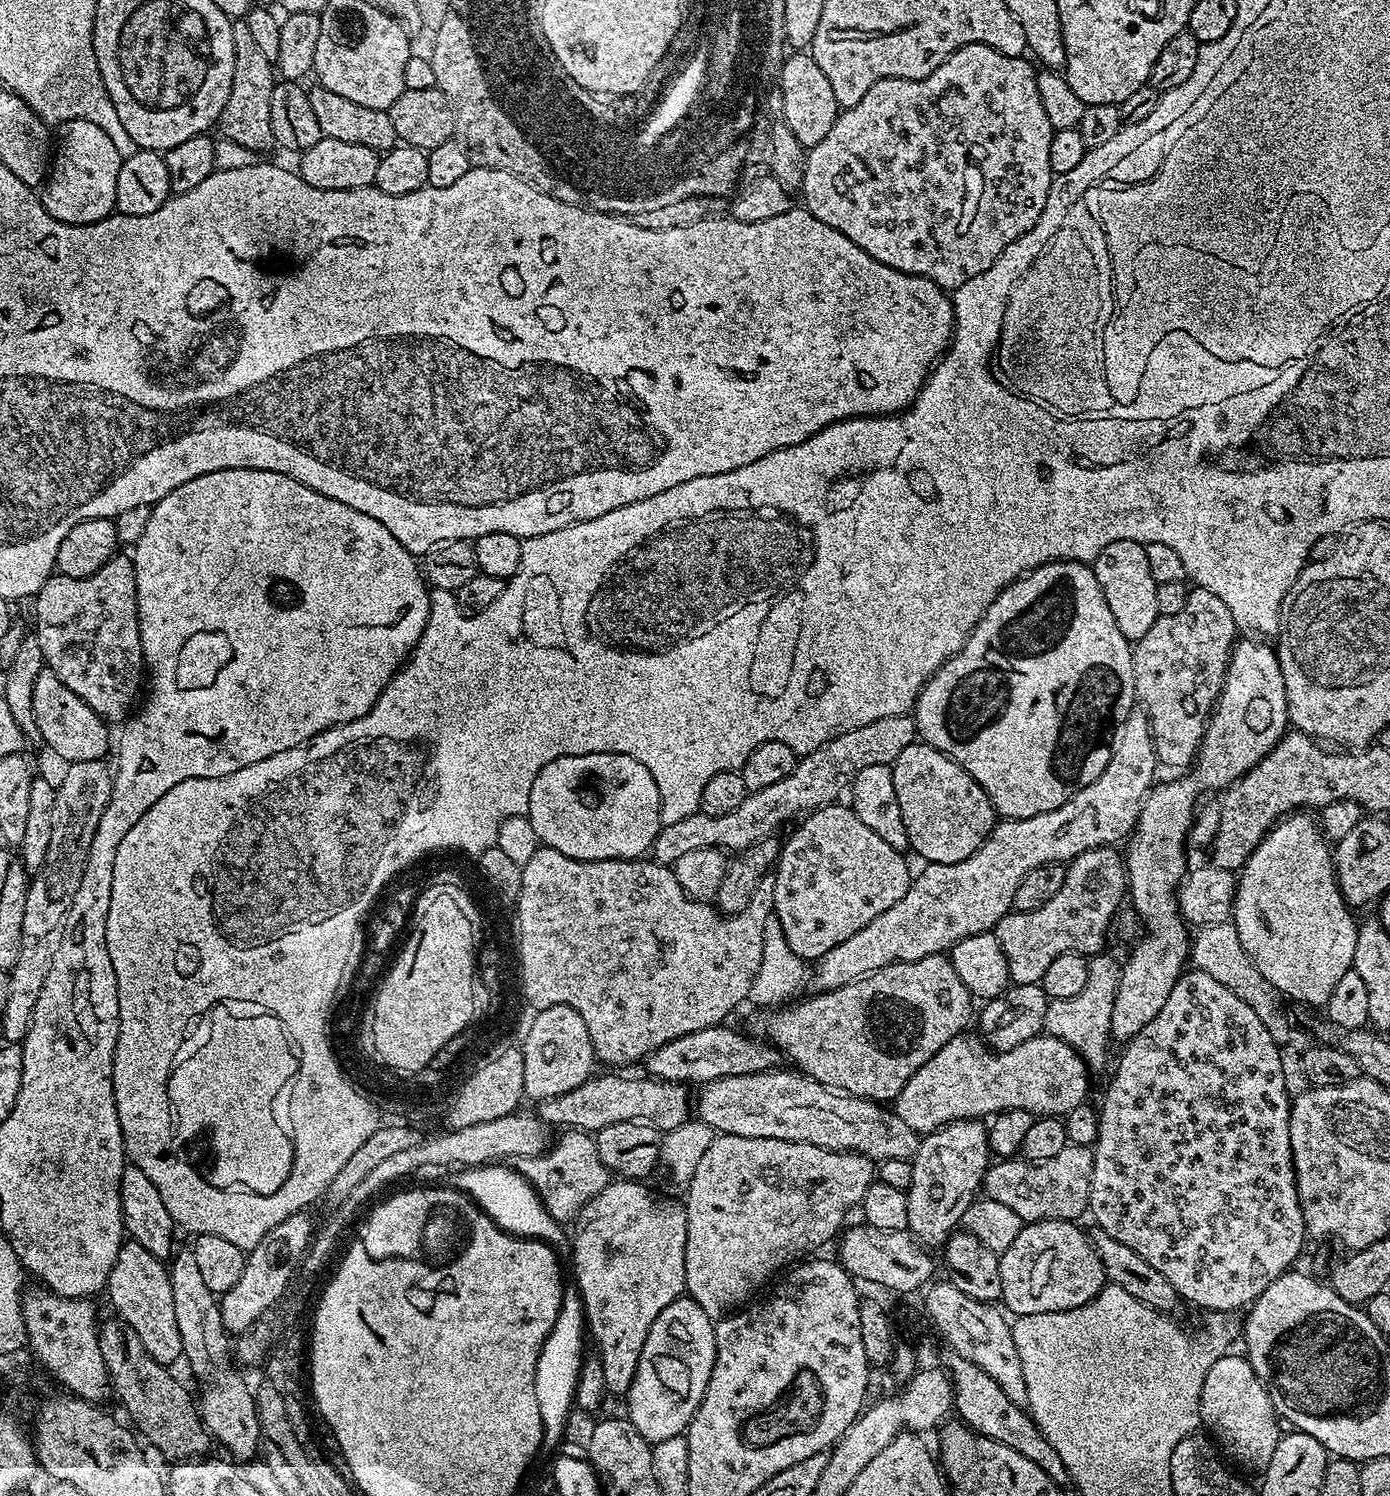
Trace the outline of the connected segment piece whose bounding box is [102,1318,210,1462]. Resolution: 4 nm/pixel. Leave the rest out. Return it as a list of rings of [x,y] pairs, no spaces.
[[[119,1318],[103,1321],[102,1347],[104,1361],[108,1367],[108,1378],[111,1391],[120,1399],[122,1407],[128,1411],[132,1419],[131,1427],[145,1441],[149,1440],[168,1462],[179,1462],[200,1458],[210,1445],[210,1433],[200,1418],[194,1396],[187,1392],[165,1365],[159,1364],[150,1354],[146,1354],[146,1346],[130,1326]]]

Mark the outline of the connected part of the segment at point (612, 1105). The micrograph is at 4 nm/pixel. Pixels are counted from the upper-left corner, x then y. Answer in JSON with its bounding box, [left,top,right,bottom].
[538,1074,690,1134]

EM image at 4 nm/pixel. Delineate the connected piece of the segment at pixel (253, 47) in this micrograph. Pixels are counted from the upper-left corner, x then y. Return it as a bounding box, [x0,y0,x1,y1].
[218,19,278,154]

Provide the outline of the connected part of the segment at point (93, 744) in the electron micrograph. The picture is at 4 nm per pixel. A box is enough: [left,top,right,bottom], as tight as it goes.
[34,667,109,762]

